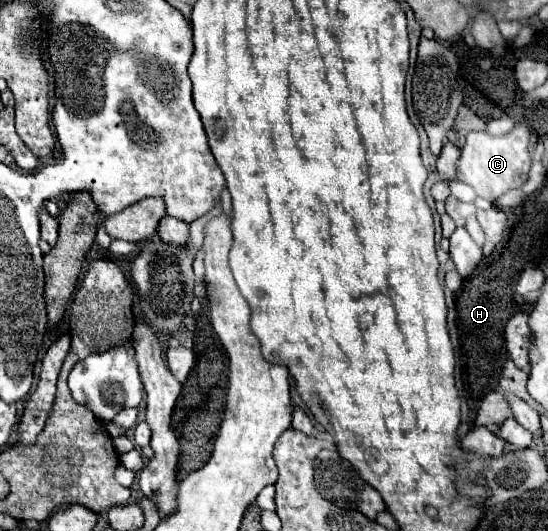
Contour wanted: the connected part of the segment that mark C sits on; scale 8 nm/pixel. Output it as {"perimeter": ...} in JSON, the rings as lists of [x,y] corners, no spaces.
{"perimeter":[[[517,125],[513,131],[501,137],[471,131],[457,161],[457,179],[471,185],[479,197],[495,201],[503,193],[517,189],[527,181],[527,171],[531,165],[527,143],[529,143],[529,129],[525,125]]]}

